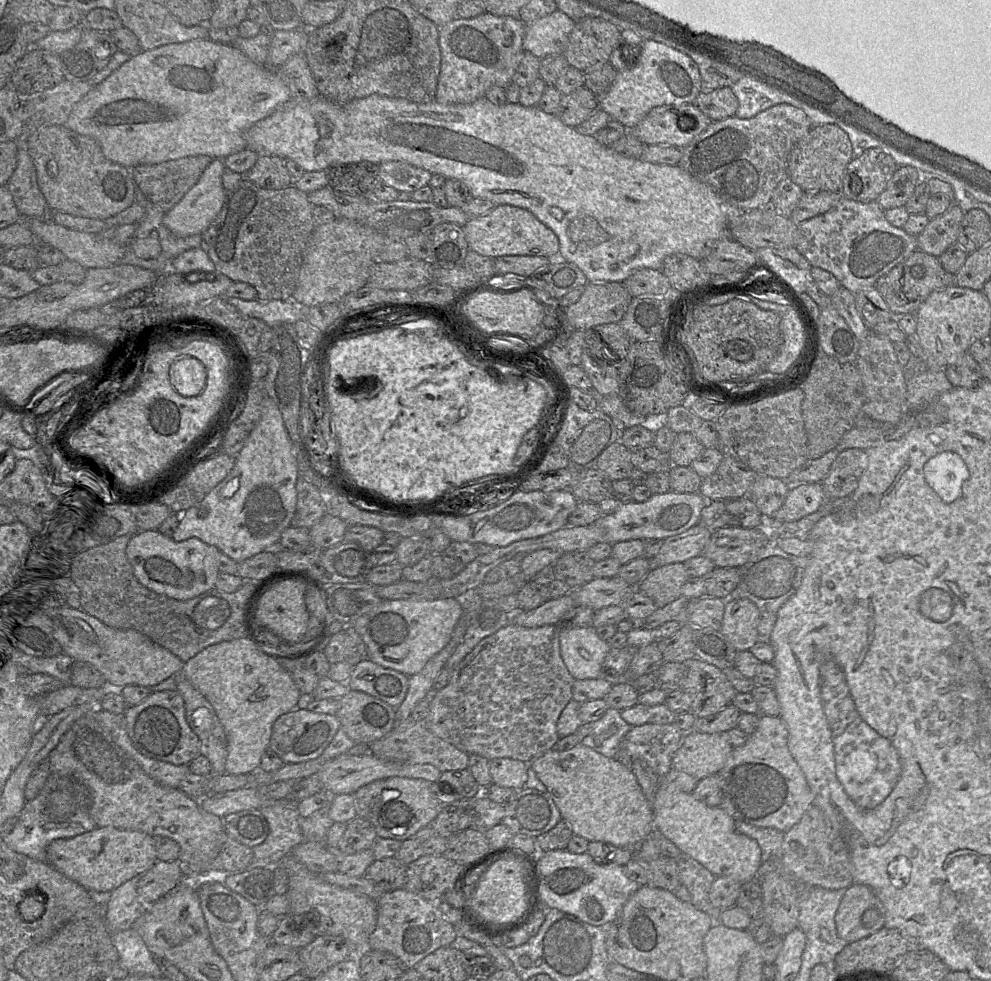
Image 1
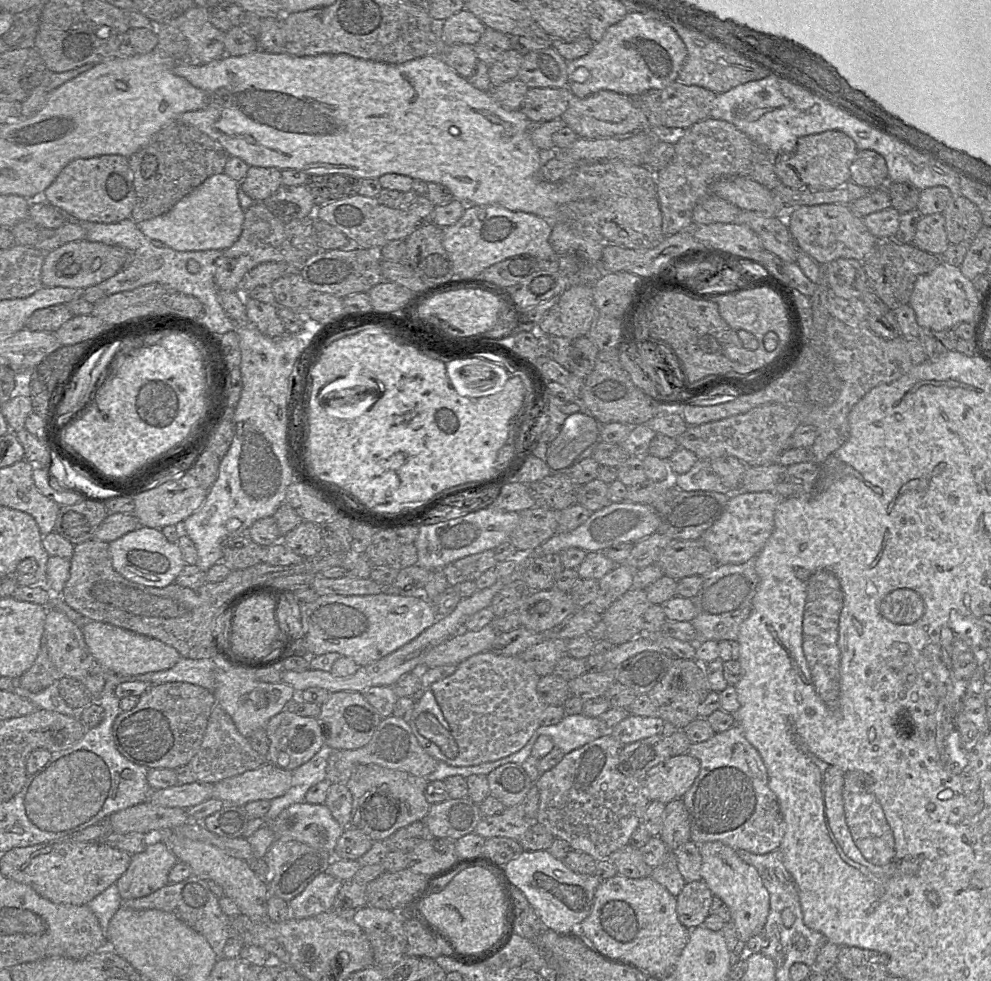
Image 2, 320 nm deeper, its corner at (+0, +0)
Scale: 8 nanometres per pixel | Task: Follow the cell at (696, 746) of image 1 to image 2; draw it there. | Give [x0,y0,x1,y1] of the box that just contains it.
[643,753,700,804]

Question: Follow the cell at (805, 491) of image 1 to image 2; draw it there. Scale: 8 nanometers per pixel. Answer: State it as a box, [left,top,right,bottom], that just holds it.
[699,492,781,565]

